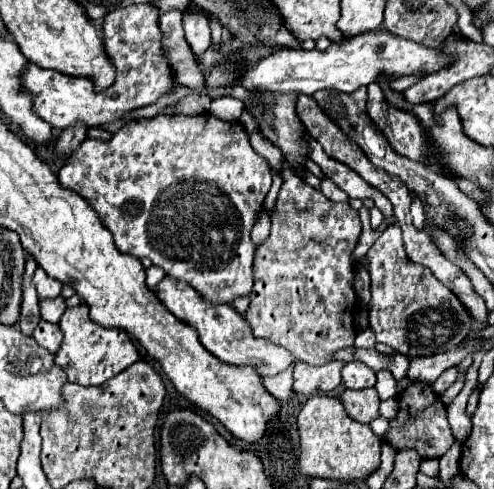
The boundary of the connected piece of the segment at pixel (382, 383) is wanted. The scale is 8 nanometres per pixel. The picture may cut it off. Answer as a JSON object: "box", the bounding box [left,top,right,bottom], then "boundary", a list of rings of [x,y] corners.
{"box":[375,370,397,400],"boundary":[[[379,370],[377,372],[377,384],[375,384],[381,400],[393,398],[397,396],[397,380],[393,378],[393,374],[389,370]]]}

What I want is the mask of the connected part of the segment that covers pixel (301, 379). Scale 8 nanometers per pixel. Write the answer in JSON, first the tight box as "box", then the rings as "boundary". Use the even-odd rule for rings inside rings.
{"box":[293,362,343,396],"boundary":[[[305,362],[295,364],[293,390],[303,396],[313,396],[319,392],[331,392],[341,382],[343,362],[329,362],[323,366],[305,366]]]}

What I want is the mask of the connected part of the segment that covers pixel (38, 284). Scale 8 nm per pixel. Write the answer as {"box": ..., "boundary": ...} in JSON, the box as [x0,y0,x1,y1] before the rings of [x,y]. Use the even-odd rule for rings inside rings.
{"box":[33,268,63,298],"boundary":[[[41,268],[35,270],[33,284],[35,284],[35,288],[37,288],[39,298],[57,298],[59,292],[61,292],[61,288],[63,288],[61,282],[49,278],[49,276],[45,274],[45,270],[41,270]]]}

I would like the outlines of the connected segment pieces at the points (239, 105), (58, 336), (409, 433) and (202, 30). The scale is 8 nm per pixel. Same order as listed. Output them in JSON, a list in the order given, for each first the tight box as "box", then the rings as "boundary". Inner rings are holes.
[{"box":[211,98,244,122],"boundary":[[[219,98],[211,102],[211,114],[221,118],[223,121],[237,122],[244,109],[244,104],[241,100],[235,98]]]},{"box":[33,320,63,352],"boundary":[[[39,320],[35,332],[33,332],[33,338],[39,346],[43,346],[45,350],[49,352],[57,352],[59,350],[59,344],[63,340],[63,334],[59,330],[57,324],[51,324],[51,322],[45,322],[45,320]]]},{"box":[385,382,455,458],"boundary":[[[415,382],[403,394],[399,394],[399,414],[395,416],[395,420],[391,420],[391,428],[387,432],[385,442],[389,442],[395,450],[415,448],[421,458],[441,458],[451,448],[455,438],[447,422],[447,408],[429,384]]]},{"box":[183,14,211,56],"boundary":[[[183,14],[185,22],[185,38],[193,50],[193,54],[201,56],[209,46],[211,46],[211,30],[209,22],[201,18],[201,14]]]}]

